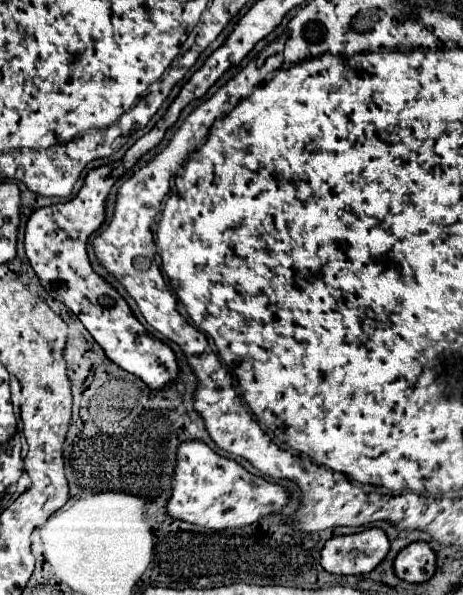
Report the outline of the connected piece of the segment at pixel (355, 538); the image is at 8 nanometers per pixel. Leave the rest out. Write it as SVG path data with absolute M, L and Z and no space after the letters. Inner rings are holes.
M371 527L355 535L339 535L325 543L321 565L337 575L361 575L373 571L389 553L391 543L383 529Z

